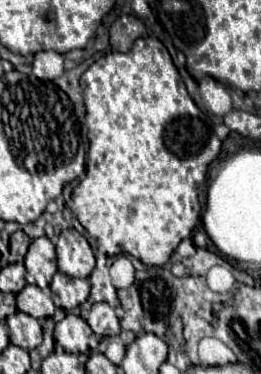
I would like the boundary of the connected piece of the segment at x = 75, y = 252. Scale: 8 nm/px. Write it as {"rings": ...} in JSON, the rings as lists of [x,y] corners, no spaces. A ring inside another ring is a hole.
{"rings":[[[62,229],[56,241],[58,269],[70,277],[88,277],[94,269],[94,253],[76,229]]]}

